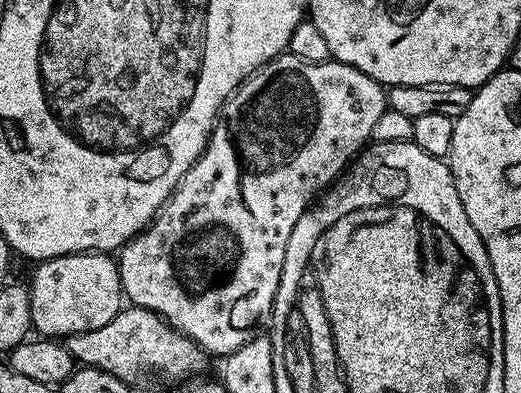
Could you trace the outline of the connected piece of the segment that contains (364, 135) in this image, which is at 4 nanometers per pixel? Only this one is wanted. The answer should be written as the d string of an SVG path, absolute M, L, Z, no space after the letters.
M288 52L263 64L250 78L244 78L237 85L237 90L225 102L223 113L214 125L212 134L209 135L209 142L206 144L204 152L199 156L199 160L195 160L193 167L181 177L181 183L174 188L171 196L159 207L153 221L121 247L119 265L124 297L132 305L142 306L155 312L181 334L186 334L191 340L195 340L204 348L206 355L228 356L239 348L243 348L243 344L247 344L249 339L254 337L256 330L253 329L256 328L257 321L260 318L268 319L273 313L273 301L277 295L279 280L283 272L287 240L291 240L291 228L295 228L299 216L305 214L314 199L326 188L332 186L341 177L346 167L365 149L367 143L372 139L373 129L379 116L383 116L386 108L386 87L382 86L380 82L376 82L371 76L359 72L359 68L351 68L336 60L330 60L323 64L307 64L307 60L299 60L299 56Z

